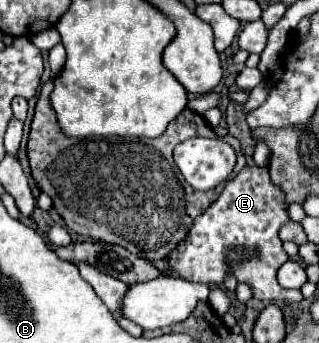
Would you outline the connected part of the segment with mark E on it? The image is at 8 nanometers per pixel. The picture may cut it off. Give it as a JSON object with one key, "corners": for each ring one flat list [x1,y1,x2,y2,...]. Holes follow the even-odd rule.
{"corners":[[245,166,233,182,227,182,221,196,195,218,187,232,187,238,177,244,177,248,167,256,169,268,163,276,181,278,187,282,201,282,209,286,221,286,231,272,237,282,245,282,253,290,253,298,261,302,295,304,301,302,301,290,285,290,279,286,275,274,279,266,287,260,283,244,279,240,279,228,291,218,285,210,285,192,273,184,267,168],[231,246,243,246,245,258,237,264,227,262,227,252]]}

